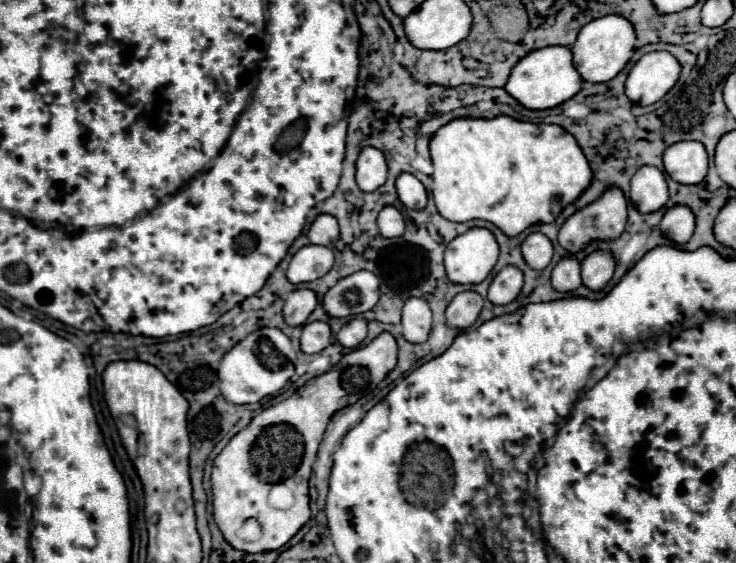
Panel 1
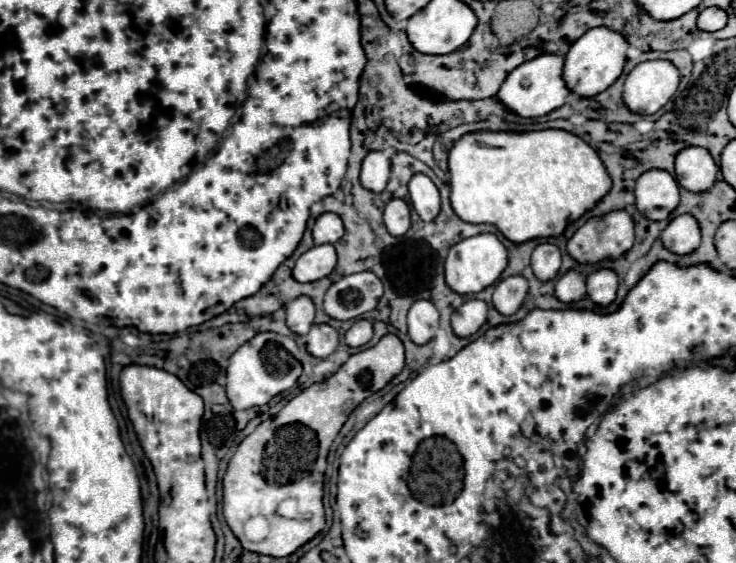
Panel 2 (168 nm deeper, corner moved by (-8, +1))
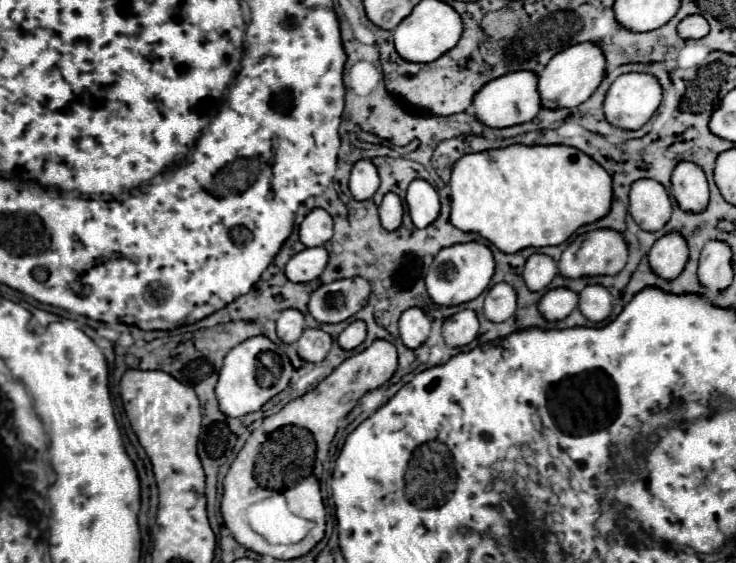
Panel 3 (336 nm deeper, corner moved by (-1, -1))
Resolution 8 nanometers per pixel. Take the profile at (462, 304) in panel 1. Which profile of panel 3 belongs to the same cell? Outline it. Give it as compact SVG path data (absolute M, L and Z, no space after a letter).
M460 310L458 314L444 320L442 334L448 346L466 346L470 344L478 334L478 318L474 310Z

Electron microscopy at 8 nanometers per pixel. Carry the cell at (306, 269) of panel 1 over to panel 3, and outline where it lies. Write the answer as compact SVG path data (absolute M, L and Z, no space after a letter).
M322 246L306 248L288 260L286 278L290 282L312 282L322 274L322 270L326 268L326 262L328 262L326 248Z

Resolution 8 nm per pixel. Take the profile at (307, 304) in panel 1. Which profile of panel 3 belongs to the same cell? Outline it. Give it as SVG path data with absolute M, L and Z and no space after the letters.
M296 308L282 310L276 320L276 332L282 342L286 342L286 344L296 342L304 332L304 314Z

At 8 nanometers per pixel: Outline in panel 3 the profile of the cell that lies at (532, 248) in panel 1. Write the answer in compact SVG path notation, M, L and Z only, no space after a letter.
M536 252L528 258L528 262L524 266L524 282L530 290L538 292L538 290L548 288L548 284L556 276L556 272L558 272L556 262L550 256Z

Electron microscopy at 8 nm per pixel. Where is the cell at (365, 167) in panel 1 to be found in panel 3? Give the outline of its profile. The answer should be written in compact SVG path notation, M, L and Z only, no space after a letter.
M358 160L350 176L350 192L356 200L368 200L380 186L380 176L372 160Z

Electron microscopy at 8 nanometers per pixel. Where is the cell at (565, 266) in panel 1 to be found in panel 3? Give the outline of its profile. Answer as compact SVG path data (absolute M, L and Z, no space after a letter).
M552 288L548 290L538 308L546 316L546 320L562 320L578 306L578 294L570 288Z

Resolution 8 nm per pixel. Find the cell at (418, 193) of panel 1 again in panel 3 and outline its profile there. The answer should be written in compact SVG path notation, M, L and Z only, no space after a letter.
M414 180L406 192L406 204L416 228L426 228L440 214L438 192L426 180Z

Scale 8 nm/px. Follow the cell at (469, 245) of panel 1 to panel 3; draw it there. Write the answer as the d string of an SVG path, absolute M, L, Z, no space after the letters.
M480 242L454 244L442 248L442 252L438 252L438 256L434 258L432 266L428 268L426 288L430 298L440 306L464 304L478 298L488 288L492 276L494 276L494 256L486 244Z

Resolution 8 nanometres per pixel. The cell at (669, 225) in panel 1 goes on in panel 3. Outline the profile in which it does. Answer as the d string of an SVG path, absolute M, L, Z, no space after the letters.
M668 232L648 252L652 270L662 278L676 278L688 262L688 244L680 232Z

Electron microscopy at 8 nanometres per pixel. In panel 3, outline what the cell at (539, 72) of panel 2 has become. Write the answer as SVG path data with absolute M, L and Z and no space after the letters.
M510 72L490 84L482 86L478 96L474 96L476 116L490 128L504 128L530 122L542 108L542 98L538 94L538 74L536 72Z

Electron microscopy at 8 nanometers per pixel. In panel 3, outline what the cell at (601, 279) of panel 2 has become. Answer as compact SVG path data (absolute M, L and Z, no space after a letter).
M602 284L586 286L580 292L580 304L578 304L578 308L582 310L582 314L588 320L602 322L612 312L612 296L610 296L610 292Z

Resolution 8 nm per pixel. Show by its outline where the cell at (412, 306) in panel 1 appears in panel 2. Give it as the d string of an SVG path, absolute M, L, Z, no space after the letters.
M417 300L407 314L409 338L415 344L427 344L439 328L439 312L429 300Z

